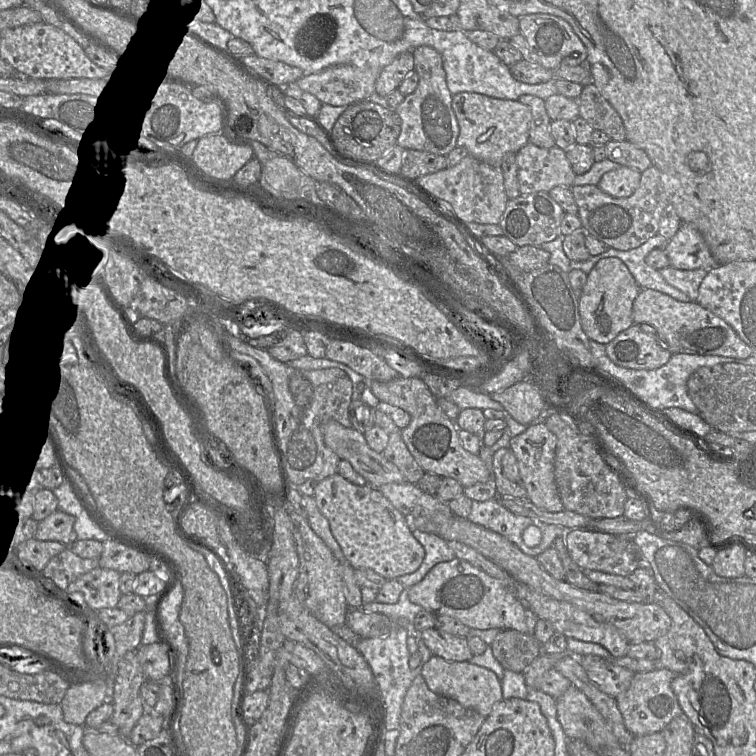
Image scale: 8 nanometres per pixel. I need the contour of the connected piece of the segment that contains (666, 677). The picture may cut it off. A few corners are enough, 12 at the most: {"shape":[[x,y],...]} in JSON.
{"shape":[[663,667],[636,672],[615,698],[633,736],[682,714]]}

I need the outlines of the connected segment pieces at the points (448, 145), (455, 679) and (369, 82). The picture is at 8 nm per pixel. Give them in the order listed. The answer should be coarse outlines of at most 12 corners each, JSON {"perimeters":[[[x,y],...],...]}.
{"perimeters":[[[413,56],[418,84],[394,110],[397,145],[446,156],[457,146],[442,56]],[[432,655],[431,691],[485,718],[503,700],[501,680],[470,661]],[[341,64],[295,83],[322,104],[373,94],[379,72]]]}

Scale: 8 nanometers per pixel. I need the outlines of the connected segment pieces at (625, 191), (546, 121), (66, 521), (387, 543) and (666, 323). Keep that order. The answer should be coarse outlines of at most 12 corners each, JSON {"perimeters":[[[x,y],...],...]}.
{"perimeters":[[[621,165],[598,187],[615,198],[631,196],[641,173]],[[534,95],[518,101],[531,109],[529,142],[551,148],[551,120],[545,101]],[[61,510],[37,524],[35,540],[70,546],[75,517]],[[336,473],[317,507],[354,569],[387,580],[425,557],[410,519]],[[640,289],[634,324],[672,354],[746,359],[751,348],[696,301]]]}

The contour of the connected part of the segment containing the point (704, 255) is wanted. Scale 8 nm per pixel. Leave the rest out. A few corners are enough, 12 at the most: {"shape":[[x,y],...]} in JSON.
{"shape":[[681,221],[664,250],[670,266],[710,270],[718,264],[702,234]]}

